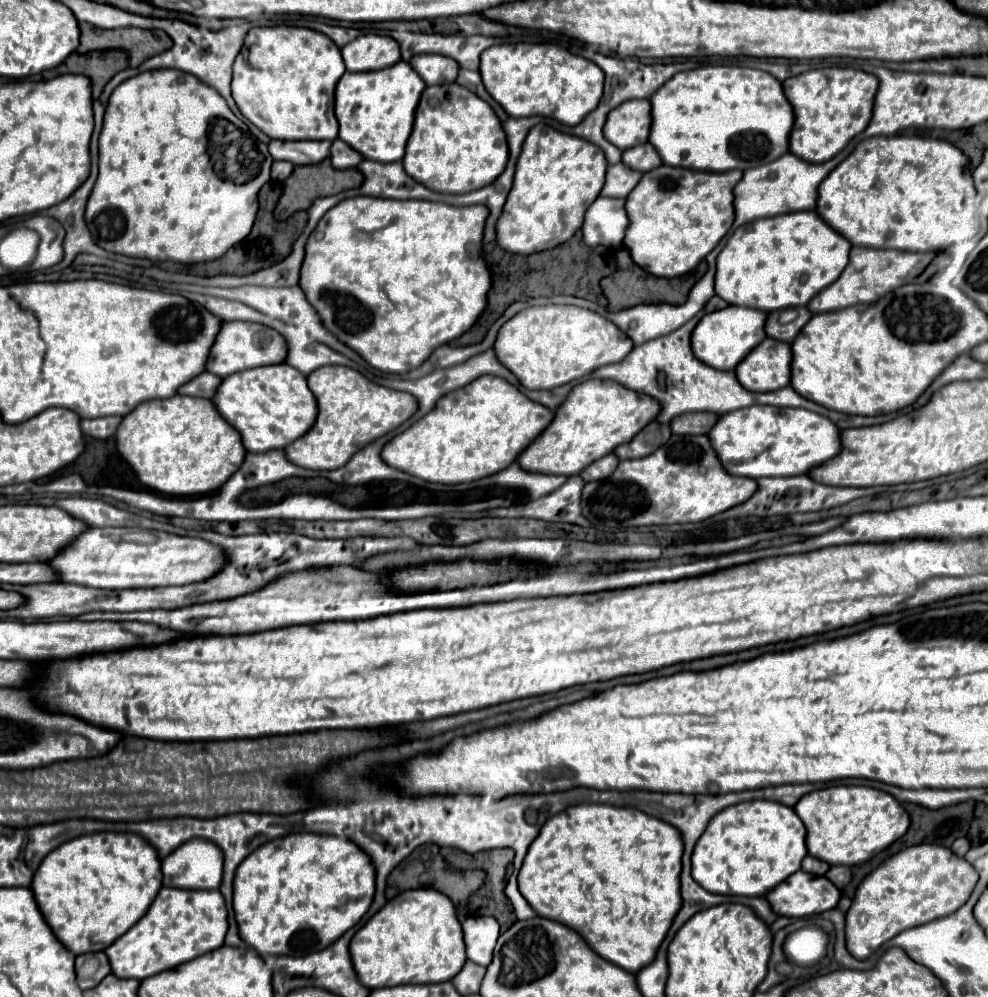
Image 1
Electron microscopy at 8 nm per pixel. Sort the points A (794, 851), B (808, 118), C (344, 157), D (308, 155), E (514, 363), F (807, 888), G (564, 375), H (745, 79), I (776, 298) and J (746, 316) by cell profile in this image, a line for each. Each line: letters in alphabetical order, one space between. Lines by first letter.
A
B
C
D
E G
F
H
I
J

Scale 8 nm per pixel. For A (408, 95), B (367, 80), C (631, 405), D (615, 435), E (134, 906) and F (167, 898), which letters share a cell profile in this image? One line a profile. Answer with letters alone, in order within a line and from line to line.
A B
C D
E
F

